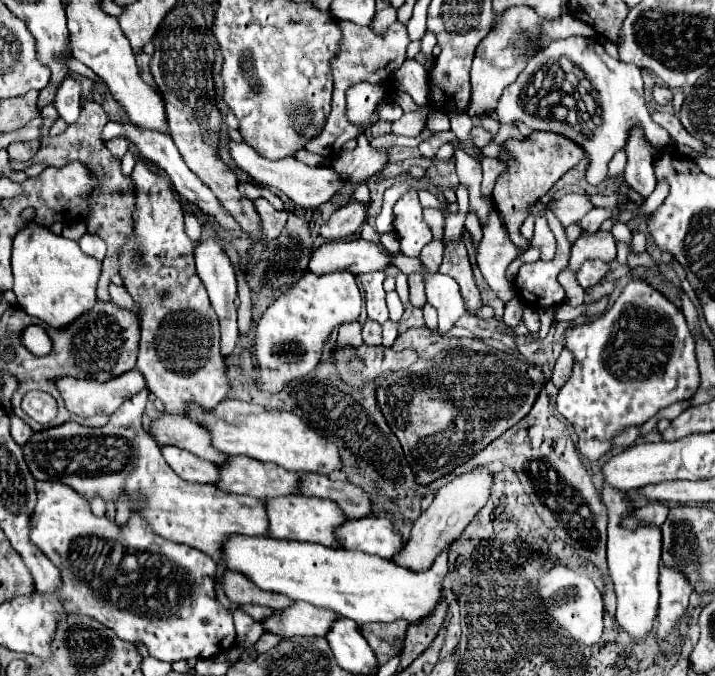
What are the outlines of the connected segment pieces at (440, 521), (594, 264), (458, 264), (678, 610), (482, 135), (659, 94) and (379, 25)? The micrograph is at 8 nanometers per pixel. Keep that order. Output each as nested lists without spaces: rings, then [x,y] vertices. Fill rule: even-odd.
[[[473,469],[461,477],[455,477],[445,487],[441,487],[429,509],[423,511],[421,517],[413,523],[409,541],[405,543],[403,551],[393,557],[393,561],[411,571],[427,571],[427,567],[431,567],[431,563],[445,549],[445,545],[453,543],[469,525],[469,521],[477,515],[477,511],[485,505],[489,489],[491,489],[491,473],[487,469]]]
[[[600,260],[585,262],[580,272],[580,285],[587,289],[597,285],[601,279],[605,277],[605,273],[609,271],[609,265]]]
[[[455,241],[445,247],[443,263],[439,269],[441,269],[441,273],[447,273],[449,277],[453,277],[457,281],[461,297],[467,307],[467,313],[477,315],[479,309],[483,307],[483,303],[481,303],[481,295],[479,295],[479,289],[473,279],[473,271],[471,271],[467,249],[465,249],[463,241]]]
[[[661,567],[659,575],[659,591],[661,591],[661,601],[659,601],[659,617],[657,617],[657,639],[665,641],[677,623],[683,619],[687,605],[689,605],[689,595],[691,595],[691,585],[679,571],[671,571],[667,567]]]
[[[473,127],[471,137],[473,137],[473,143],[475,143],[477,147],[485,147],[485,145],[493,139],[491,131],[487,131],[487,129],[483,129],[483,127]]]
[[[655,85],[653,89],[653,97],[659,105],[669,105],[673,101],[673,91],[667,89],[667,87],[661,87],[661,85]]]
[[[389,5],[389,7],[385,7],[383,11],[377,11],[371,27],[375,27],[375,31],[383,31],[383,29],[387,29],[395,19],[397,19],[397,9]]]

